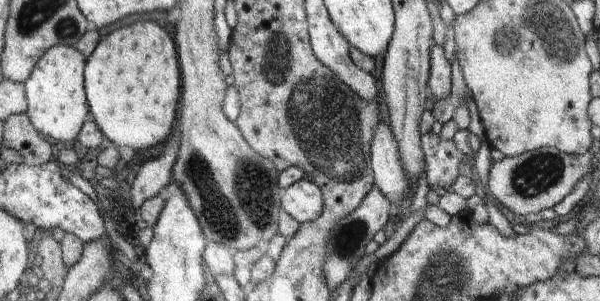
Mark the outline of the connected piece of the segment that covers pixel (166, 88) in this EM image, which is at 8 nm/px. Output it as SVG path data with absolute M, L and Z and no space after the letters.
M145 19L101 36L92 54L85 59L84 78L90 117L116 146L146 150L172 136L181 100L181 70L177 46L156 22Z

